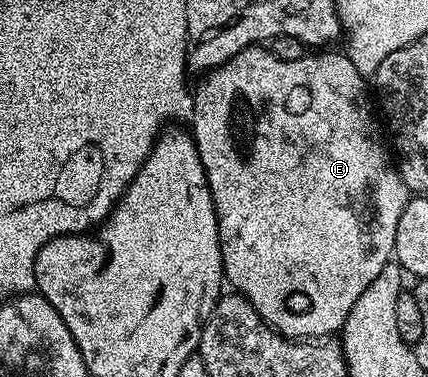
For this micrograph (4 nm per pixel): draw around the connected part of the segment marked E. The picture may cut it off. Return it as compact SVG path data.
M256 44L256 45L248 45L248 47L247 47L247 48L245 48L245 49L244 49L244 50L243 50L243 51L239 51L239 52L238 52L238 53L237 53L237 54L236 54L236 55L235 55L235 56L233 56L233 57L232 57L232 58L231 58L231 59L227 59L227 60L226 60L226 61L225 61L225 62L224 62L224 63L222 63L222 64L221 64L221 65L219 65L219 66L217 66L217 68L216 68L216 69L211 69L211 70L208 70L208 72L206 72L206 73L205 73L205 74L204 74L204 76L202 76L202 77L205 77L205 78L203 78L203 79L202 79L202 81L201 81L201 86L199 86L199 87L198 87L198 89L197 89L197 93L196 93L196 89L195 89L195 92L194 92L194 93L193 93L193 94L192 94L192 99L193 99L193 111L192 111L192 114L191 114L191 122L192 122L192 121L193 121L193 126L191 126L191 132L192 132L192 135L193 135L193 142L195 142L195 144L197 144L197 150L198 150L198 151L199 151L199 159L200 159L200 160L201 160L201 162L202 162L202 163L203 163L203 167L204 167L204 168L205 168L205 174L206 174L206 175L207 175L207 183L208 183L208 184L209 184L209 190L210 190L210 191L211 191L211 199L212 199L212 200L213 200L213 206L214 206L214 207L215 207L215 211L216 211L216 212L217 212L217 230L218 230L218 231L219 231L219 247L220 247L220 248L221 248L221 268L222 268L222 270L223 270L223 277L224 277L224 280L225 280L225 281L226 281L226 282L228 282L228 284L229 284L229 281L230 281L230 283L231 283L231 284L233 284L233 285L230 285L230 286L232 286L232 288L233 288L233 289L234 289L234 290L236 290L236 292L238 292L238 293L240 293L240 294L241 294L241 296L243 296L243 297L245 297L245 298L247 298L247 299L248 299L248 301L250 301L250 303L252 303L252 305L253 305L253 306L254 306L254 307L255 307L255 311L256 311L256 312L257 312L257 313L258 313L258 314L259 314L259 316L260 316L260 317L261 317L261 318L263 318L263 320L264 320L264 321L265 321L265 322L267 322L267 323L268 323L268 325L270 325L270 326L271 326L271 328L272 328L272 329L274 329L274 331L276 331L276 333L280 333L280 334L281 334L281 336L282 336L282 337L287 337L287 338L290 338L290 339L329 339L329 338L332 338L332 337L333 337L333 336L334 336L334 335L337 335L337 334L340 334L340 331L341 331L341 328L343 328L343 326L345 326L345 320L346 320L346 319L347 319L347 315L348 315L348 314L349 314L349 312L350 312L350 311L351 311L351 307L355 307L355 299L359 299L359 295L363 295L363 291L367 291L367 283L371 283L371 279L375 279L375 275L379 275L379 271L383 271L383 267L384 267L384 266L385 266L385 264L386 264L386 263L388 263L388 261L389 261L389 260L391 260L391 258L392 258L392 257L393 257L393 256L394 256L394 251L393 251L393 248L394 248L394 247L395 247L395 231L396 231L396 230L397 230L397 228L398 228L398 227L399 227L399 215L403 215L403 207L404 207L404 206L405 206L405 204L407 204L407 202L409 202L409 199L410 199L410 196L411 196L411 194L410 194L410 191L409 191L409 189L408 189L408 187L407 187L407 186L406 186L406 185L405 185L405 184L404 184L404 183L403 183L403 179L402 179L402 178L401 178L401 174L400 174L400 172L399 172L399 169L398 169L398 166L397 166L397 165L396 165L396 164L395 164L395 161L394 161L394 158L393 158L393 157L392 157L392 156L391 156L391 153L390 153L390 157L391 157L391 158L389 158L389 153L388 153L388 151L387 151L387 150L385 150L385 145L384 145L384 143L383 143L383 142L381 142L381 133L380 133L380 131L379 131L379 130L377 130L377 125L376 125L376 123L375 123L375 122L373 122L373 109L372 109L372 107L371 107L371 106L369 106L369 97L370 97L370 101L371 101L371 93L370 93L370 90L369 90L369 89L368 89L368 88L367 88L367 81L366 81L366 78L364 78L364 77L362 77L362 76L361 76L361 72L360 72L360 71L358 71L358 70L357 70L357 63L356 63L356 60L354 60L354 58L353 58L353 57L352 57L352 56L349 56L349 57L344 57L344 55L343 55L343 54L341 54L341 53L329 53L329 52L333 52L333 51L321 51L321 52L318 52L318 53L321 53L321 54L319 54L319 55L318 55L318 57L312 57L312 55L306 55L306 56L303 56L303 57L296 57L296 58L295 58L295 59L291 59L291 60L290 60L290 61L288 61L288 60L287 60L287 59L283 59L283 58L282 58L282 57L277 57L277 56L275 56L275 54L273 54L273 50L272 50L272 48L269 48L269 47L262 47L262 46L261 46L261 45L260 45L260 44Z

